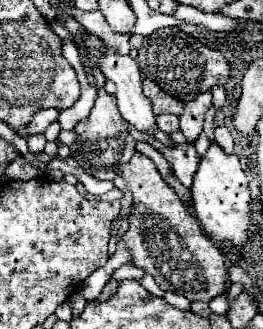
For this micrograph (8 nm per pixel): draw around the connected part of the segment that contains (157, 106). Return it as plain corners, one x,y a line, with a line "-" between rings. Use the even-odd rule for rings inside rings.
145,77
145,81
143,81
143,93
145,95
149,95
149,99
153,101
153,113
157,113
157,115
161,115
161,113
175,113
175,115
179,115
181,113
181,103
175,99
175,97
171,97
171,95
167,95
165,91
161,91
151,79
147,79

